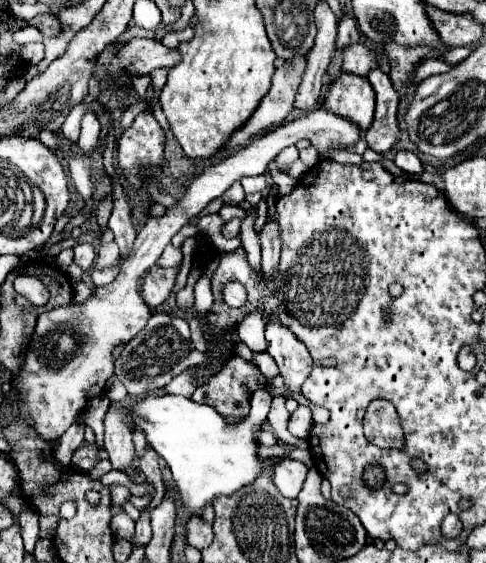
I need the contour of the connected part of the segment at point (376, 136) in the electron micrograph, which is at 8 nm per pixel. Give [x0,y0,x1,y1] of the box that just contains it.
[364,67,400,153]

